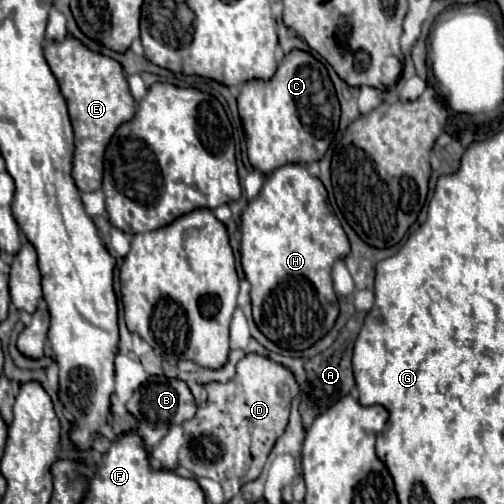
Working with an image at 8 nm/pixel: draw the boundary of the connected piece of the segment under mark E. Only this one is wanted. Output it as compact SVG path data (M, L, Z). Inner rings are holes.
M66 36L60 42L46 40L44 54L68 104L68 114L74 128L72 178L80 192L96 190L102 184L102 160L106 144L110 142L116 128L134 116L136 102L130 94L122 66L116 60L86 48L78 38Z

